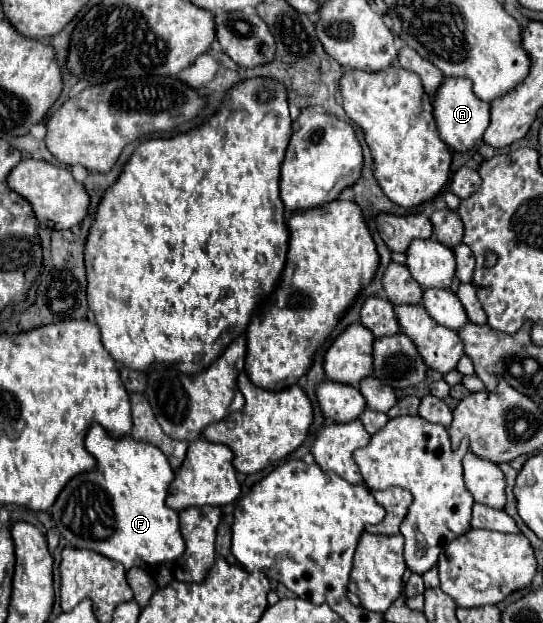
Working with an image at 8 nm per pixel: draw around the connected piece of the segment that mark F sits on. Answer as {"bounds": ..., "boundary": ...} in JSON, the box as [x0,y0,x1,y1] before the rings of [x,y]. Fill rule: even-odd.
{"bounds":[51,425,185,571],"boundary":[[[101,425],[89,427],[85,447],[97,459],[97,467],[89,473],[73,477],[51,509],[51,517],[61,537],[65,537],[73,547],[93,549],[109,559],[115,559],[125,569],[141,567],[149,571],[165,561],[177,561],[181,553],[185,553],[185,539],[181,535],[179,513],[165,505],[167,489],[175,477],[175,471],[169,467],[165,455],[161,455],[157,447],[149,443],[139,443],[129,435],[123,439],[113,439],[105,429],[101,429]]]}

